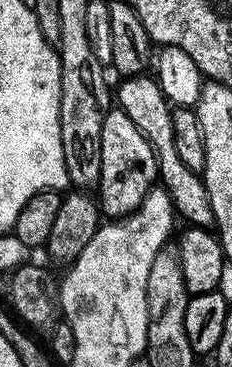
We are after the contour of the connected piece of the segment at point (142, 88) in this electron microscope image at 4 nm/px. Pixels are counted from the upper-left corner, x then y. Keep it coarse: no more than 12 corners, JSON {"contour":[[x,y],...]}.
{"contour":[[148,73],[119,80],[114,103],[156,154],[172,210],[211,228],[201,176],[178,158],[174,110]]}

